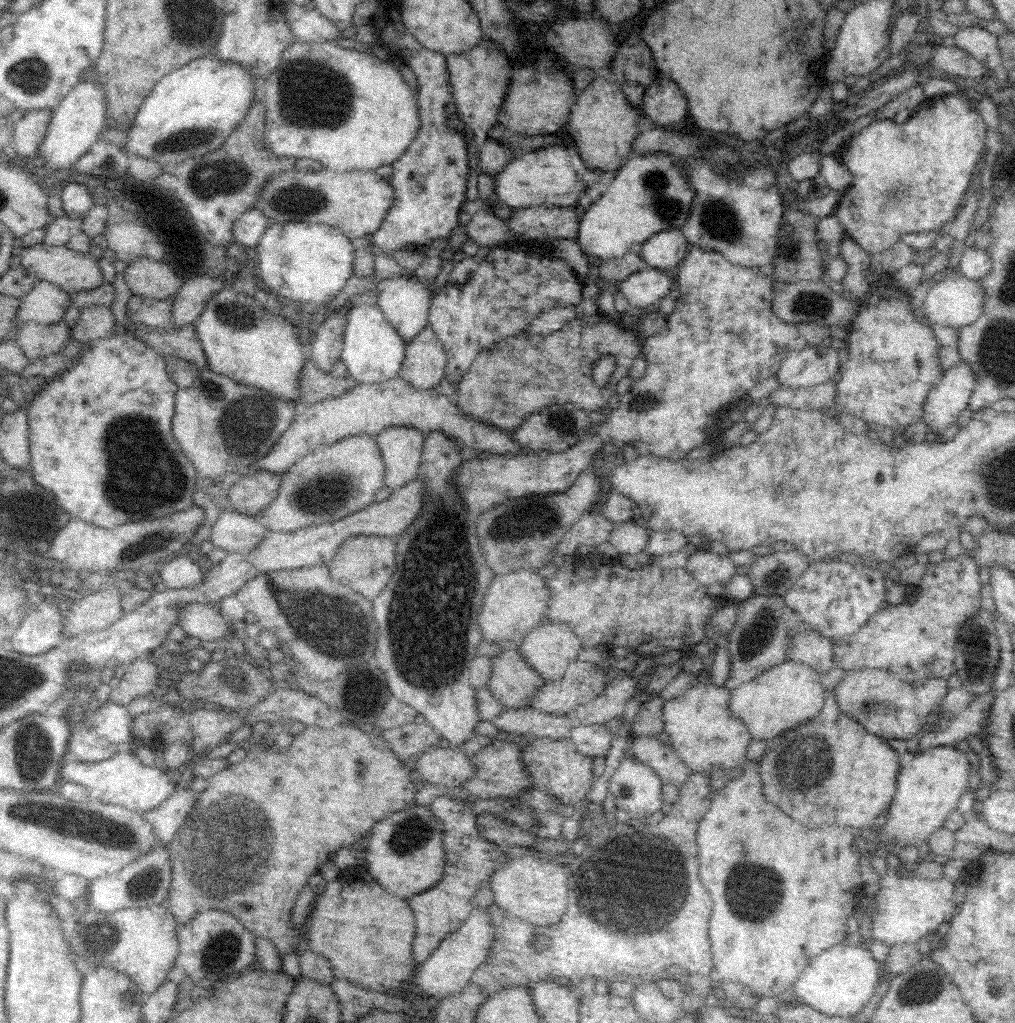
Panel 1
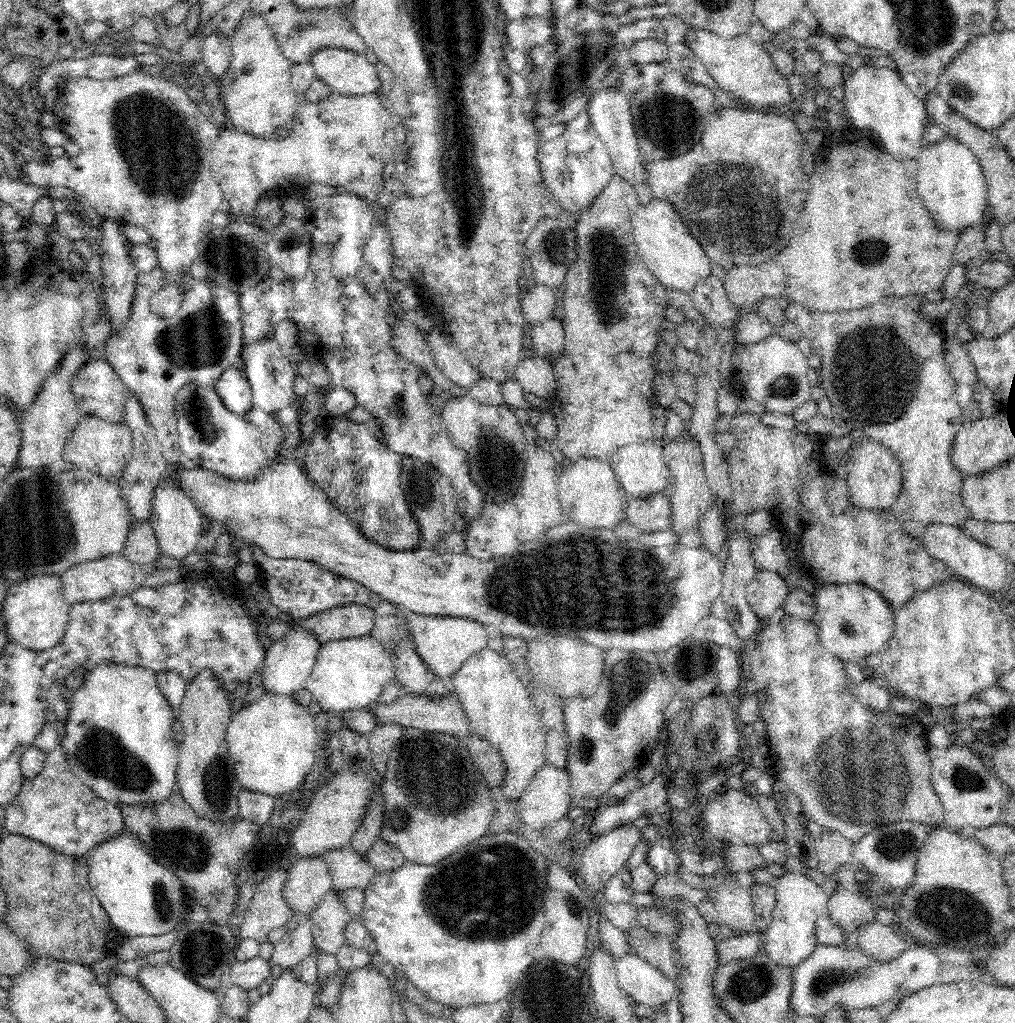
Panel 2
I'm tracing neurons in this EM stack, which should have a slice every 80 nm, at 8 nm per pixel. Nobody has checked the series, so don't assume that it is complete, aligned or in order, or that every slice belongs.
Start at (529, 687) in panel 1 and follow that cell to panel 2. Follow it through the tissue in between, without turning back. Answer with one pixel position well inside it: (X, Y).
(650, 515)

